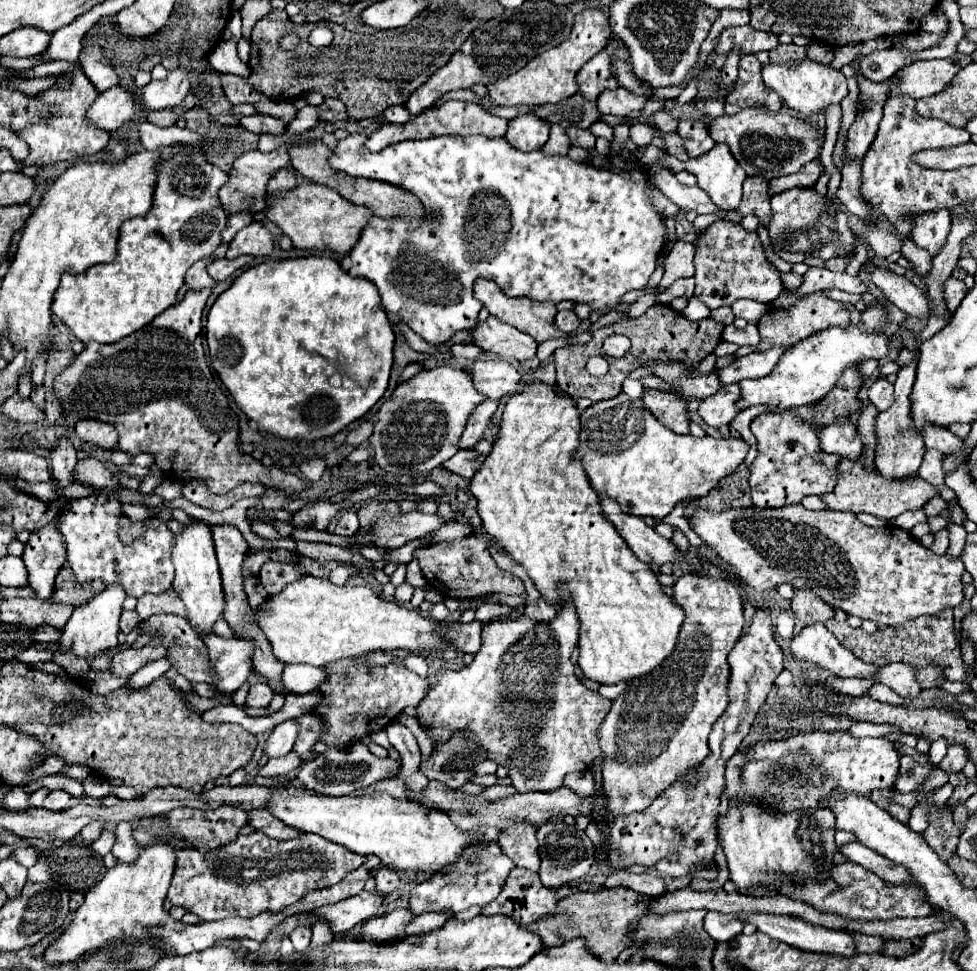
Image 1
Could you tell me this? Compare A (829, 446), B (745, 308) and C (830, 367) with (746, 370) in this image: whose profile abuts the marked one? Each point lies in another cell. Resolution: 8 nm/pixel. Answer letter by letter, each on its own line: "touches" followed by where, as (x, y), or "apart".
A: apart
B: apart
C: touches (767, 373)

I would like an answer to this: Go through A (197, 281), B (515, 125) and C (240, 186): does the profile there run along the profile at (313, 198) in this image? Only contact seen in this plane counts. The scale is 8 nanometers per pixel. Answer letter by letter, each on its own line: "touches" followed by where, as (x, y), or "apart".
A: apart
B: apart
C: touches (265, 203)

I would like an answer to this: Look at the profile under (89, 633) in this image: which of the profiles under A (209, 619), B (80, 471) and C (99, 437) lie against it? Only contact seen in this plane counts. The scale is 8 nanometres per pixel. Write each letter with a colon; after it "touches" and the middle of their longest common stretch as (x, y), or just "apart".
A: apart
B: apart
C: apart

